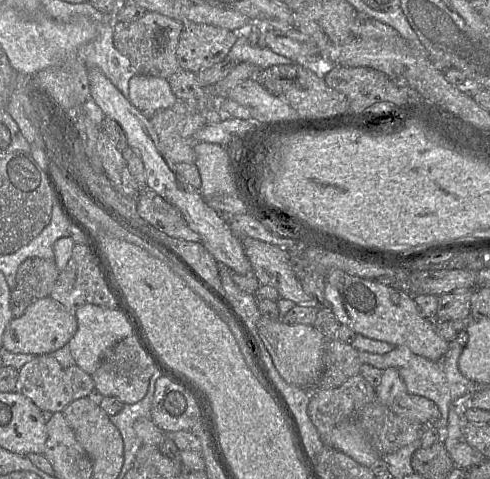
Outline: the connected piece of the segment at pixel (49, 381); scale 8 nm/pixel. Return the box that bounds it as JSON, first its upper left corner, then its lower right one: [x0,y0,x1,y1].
[18,354,72,412]

